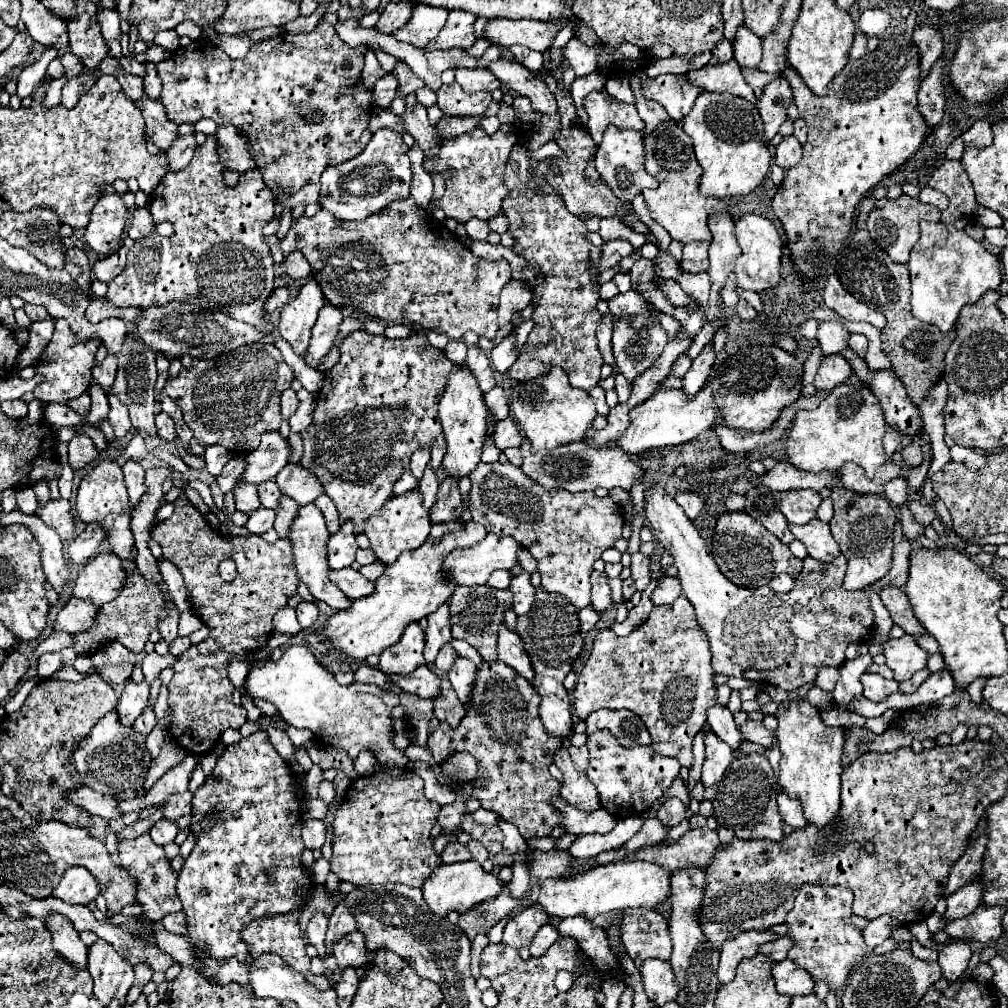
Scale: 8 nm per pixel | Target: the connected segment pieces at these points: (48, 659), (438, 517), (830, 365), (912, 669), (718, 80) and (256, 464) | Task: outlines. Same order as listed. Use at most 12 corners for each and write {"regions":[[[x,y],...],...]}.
{"regions":[[[60,652],[38,658],[38,676],[50,678],[62,668]],[[458,480],[440,482],[432,522],[458,520],[464,504]],[[842,354],[826,356],[814,386],[832,390],[852,376]],[[912,636],[884,642],[894,680],[926,668],[928,652]],[[738,62],[684,74],[708,92],[730,92],[756,104]],[[280,432],[262,434],[246,454],[240,480],[260,484],[274,478],[290,458]]]}

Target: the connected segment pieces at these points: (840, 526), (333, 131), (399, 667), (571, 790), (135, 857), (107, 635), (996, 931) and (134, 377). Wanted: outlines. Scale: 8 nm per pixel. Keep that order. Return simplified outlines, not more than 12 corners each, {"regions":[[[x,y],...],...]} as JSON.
{"regions":[[[832,488],[844,588],[890,570],[896,512],[880,494]],[[326,12],[156,64],[168,118],[238,126],[284,208],[358,156],[368,48]],[[408,624],[398,644],[380,654],[386,674],[426,664],[424,630]],[[566,748],[554,754],[564,772],[560,796],[580,810],[602,808],[594,784],[576,772]],[[148,834],[118,844],[152,922],[182,910],[176,872]],[[128,574],[74,650],[90,656],[114,640],[144,648],[166,604],[158,584]],[[978,906],[970,916],[944,922],[926,918],[930,932],[964,936],[982,944],[1002,936],[1004,906]],[[126,334],[108,394],[156,438],[154,350]]]}

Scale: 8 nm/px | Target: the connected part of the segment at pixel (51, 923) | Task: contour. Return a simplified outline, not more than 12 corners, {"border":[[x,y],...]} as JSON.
{"border":[[52,914],[46,926],[54,950],[74,968],[86,968],[88,946],[72,922]]}

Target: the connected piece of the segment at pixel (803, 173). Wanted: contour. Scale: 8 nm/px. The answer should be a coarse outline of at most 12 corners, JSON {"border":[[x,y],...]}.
{"border":[[892,34],[814,96],[772,200],[826,280],[862,198],[924,144],[916,44]]}

